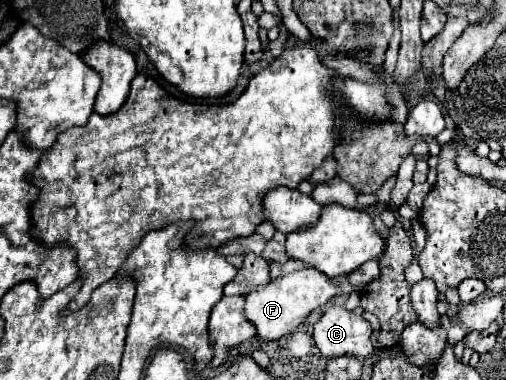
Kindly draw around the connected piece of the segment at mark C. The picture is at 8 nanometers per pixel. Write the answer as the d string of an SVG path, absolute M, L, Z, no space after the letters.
M340 304L330 306L314 324L314 342L324 358L356 356L366 360L374 354L370 324Z

